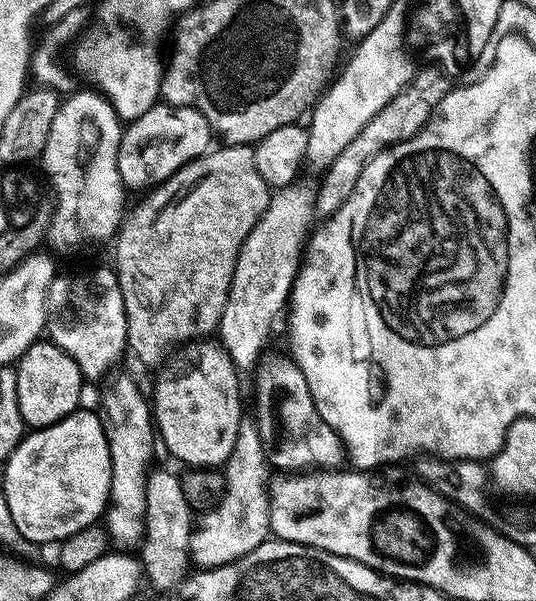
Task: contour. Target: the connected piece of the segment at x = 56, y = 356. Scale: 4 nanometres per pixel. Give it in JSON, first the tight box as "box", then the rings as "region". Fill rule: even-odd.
{"box":[16,342,83,429],"region":[[[52,342],[33,344],[16,361],[17,397],[19,398],[19,414],[25,419],[30,429],[46,428],[72,412],[78,411],[81,404],[81,384],[83,377],[79,366],[70,356]]]}

